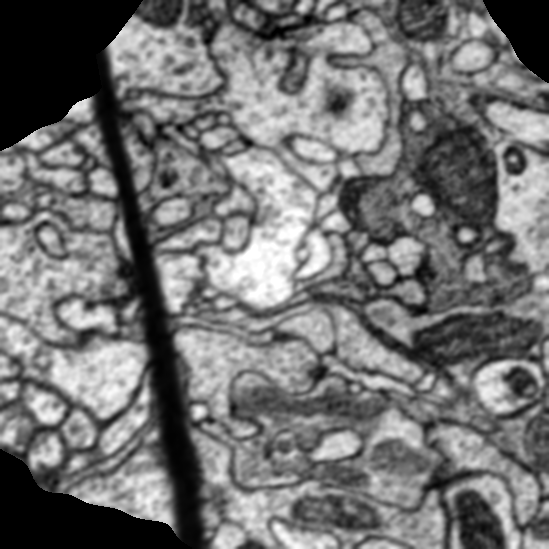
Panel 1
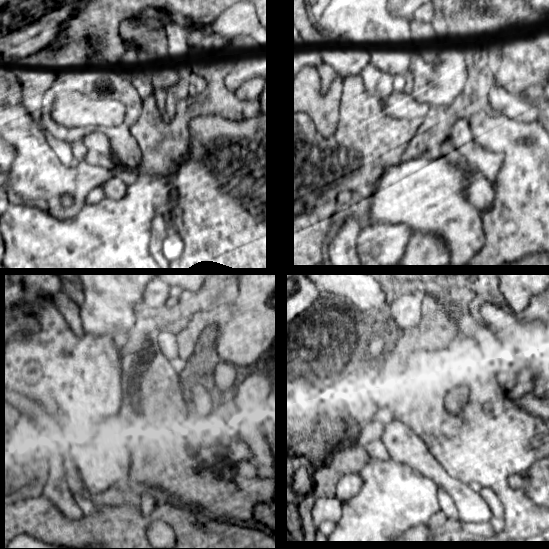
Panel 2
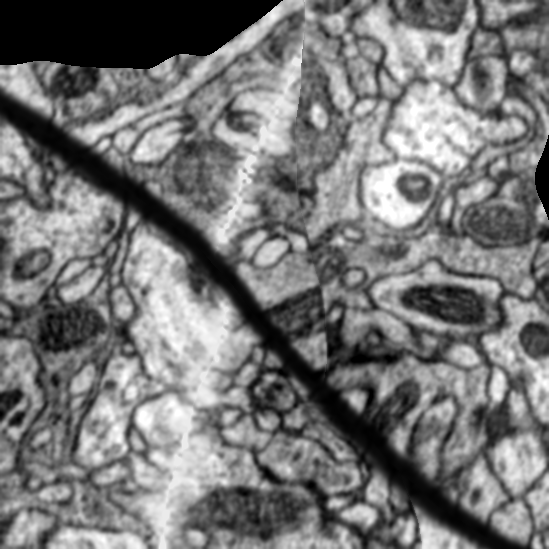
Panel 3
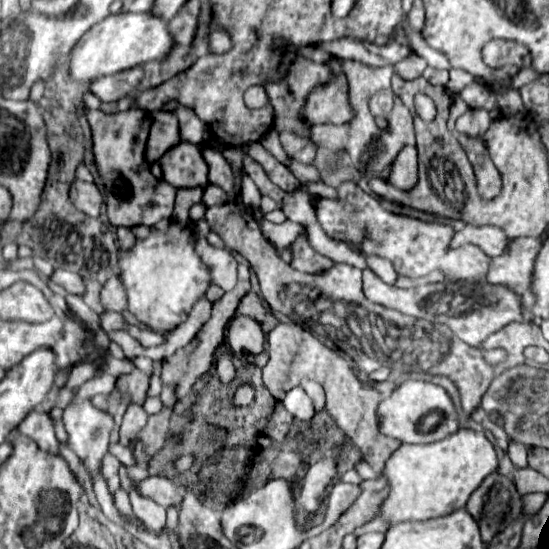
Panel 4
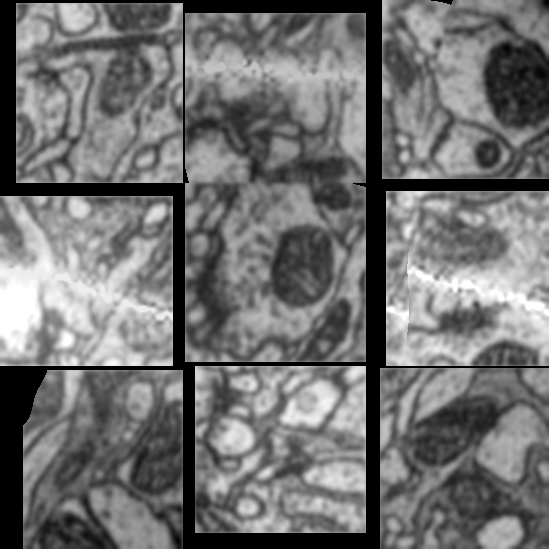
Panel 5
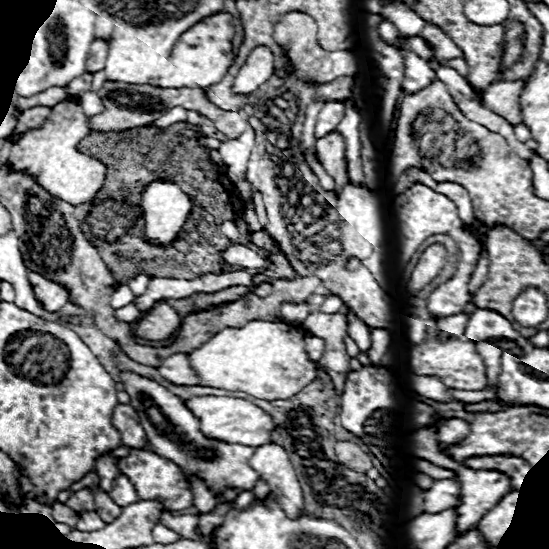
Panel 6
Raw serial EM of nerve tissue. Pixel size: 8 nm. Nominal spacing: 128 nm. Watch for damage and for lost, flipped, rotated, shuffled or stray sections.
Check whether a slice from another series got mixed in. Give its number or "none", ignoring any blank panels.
none

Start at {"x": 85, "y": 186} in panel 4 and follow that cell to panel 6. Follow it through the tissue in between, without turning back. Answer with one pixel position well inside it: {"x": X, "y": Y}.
{"x": 353, "y": 457}

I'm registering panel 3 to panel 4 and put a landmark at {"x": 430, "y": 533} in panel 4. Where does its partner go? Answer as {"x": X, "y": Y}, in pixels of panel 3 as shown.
{"x": 423, "y": 60}

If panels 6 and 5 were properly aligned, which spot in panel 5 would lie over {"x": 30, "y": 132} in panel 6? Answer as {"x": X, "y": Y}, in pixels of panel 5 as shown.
{"x": 528, "y": 394}

